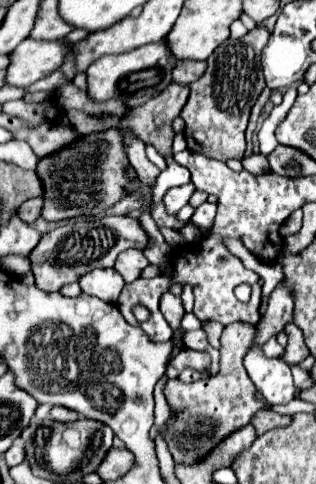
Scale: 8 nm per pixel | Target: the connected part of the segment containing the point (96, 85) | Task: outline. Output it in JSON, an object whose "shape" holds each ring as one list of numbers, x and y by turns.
{"shape":[[162,42,140,46,128,54,110,54,102,56,88,68,88,98,94,102,106,100,122,100,128,102,132,98,152,98,160,94,172,82,174,60,168,52,168,46]]}

